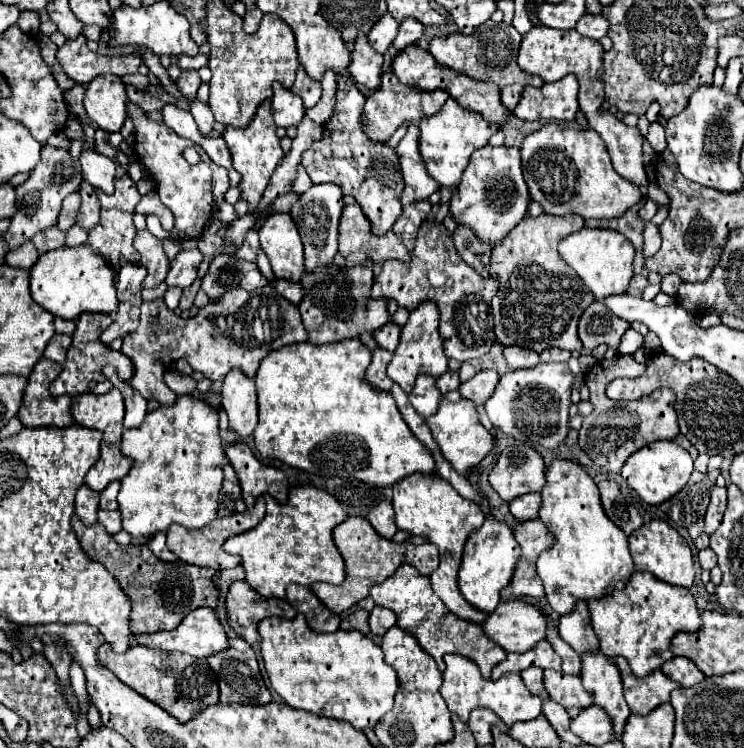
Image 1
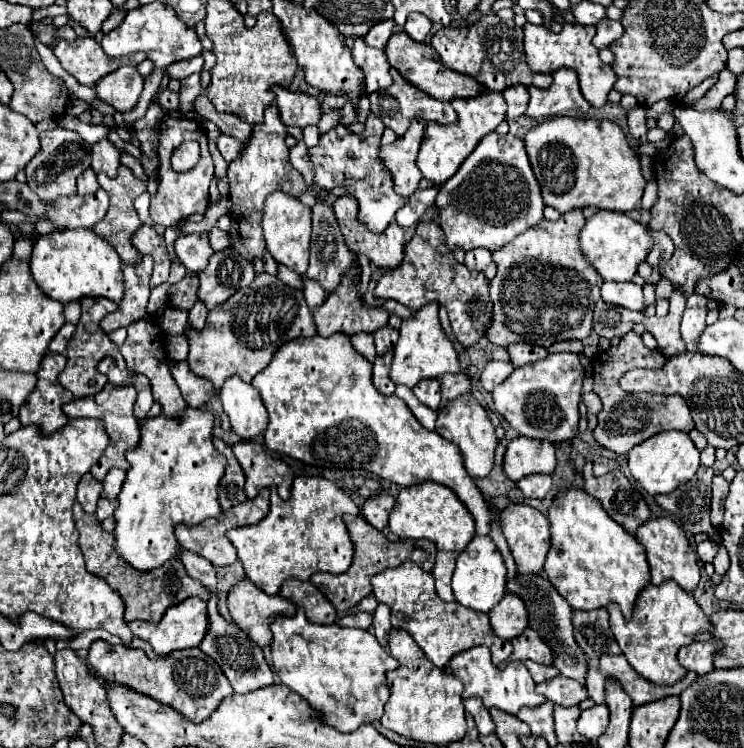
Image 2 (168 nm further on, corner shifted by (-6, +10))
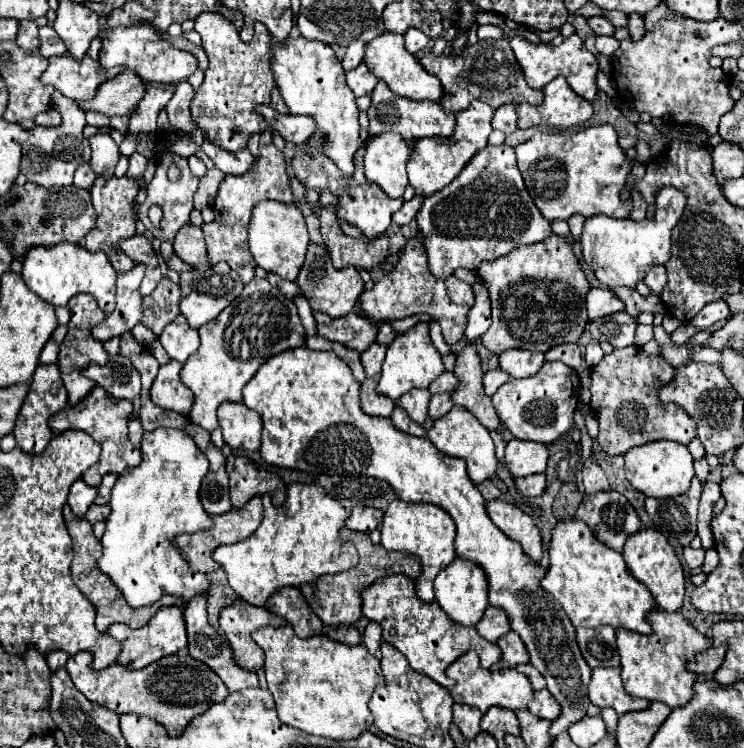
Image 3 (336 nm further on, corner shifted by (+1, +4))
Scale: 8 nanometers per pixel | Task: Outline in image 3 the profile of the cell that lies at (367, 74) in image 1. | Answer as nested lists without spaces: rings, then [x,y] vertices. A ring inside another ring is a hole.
[[[362,62],[360,66],[356,66],[354,70],[346,72],[346,84],[350,86],[350,90],[354,92],[354,96],[364,96],[370,94],[374,90],[374,86],[378,84],[378,78],[368,70],[368,66]]]

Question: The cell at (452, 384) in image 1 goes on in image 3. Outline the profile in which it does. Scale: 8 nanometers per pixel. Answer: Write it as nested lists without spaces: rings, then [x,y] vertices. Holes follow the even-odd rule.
[[[448,392],[436,394],[436,396],[432,396],[432,400],[430,400],[430,410],[428,410],[428,414],[436,420],[436,418],[448,414],[448,412],[452,410],[452,406],[454,406],[454,402],[452,402],[452,396],[450,396]]]

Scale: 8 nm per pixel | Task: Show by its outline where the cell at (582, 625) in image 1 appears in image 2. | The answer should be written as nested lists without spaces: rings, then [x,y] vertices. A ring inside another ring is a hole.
[[[605,608],[591,612],[573,612],[575,640],[591,660],[605,654],[621,654],[617,640],[609,628],[609,614]]]

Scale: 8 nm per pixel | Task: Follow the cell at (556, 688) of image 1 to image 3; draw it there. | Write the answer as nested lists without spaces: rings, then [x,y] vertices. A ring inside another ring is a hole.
[[[548,688],[534,692],[530,702],[528,702],[528,710],[544,720],[556,720],[562,712],[562,706],[558,704],[558,700],[548,692]]]

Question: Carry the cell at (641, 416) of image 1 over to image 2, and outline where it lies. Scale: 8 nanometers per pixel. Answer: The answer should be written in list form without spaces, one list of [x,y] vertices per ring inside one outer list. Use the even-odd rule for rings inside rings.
[[[629,332],[621,338],[619,346],[611,346],[609,350],[603,350],[593,360],[593,392],[601,398],[603,410],[599,412],[599,426],[595,428],[595,440],[617,454],[627,454],[633,446],[641,444],[643,440],[665,432],[665,430],[681,430],[691,432],[693,430],[693,418],[689,412],[687,402],[681,396],[663,396],[663,394],[649,394],[649,392],[625,392],[619,386],[619,378],[623,372],[633,368],[661,368],[667,362],[667,356],[663,356],[659,350],[649,350],[641,336],[635,332]]]

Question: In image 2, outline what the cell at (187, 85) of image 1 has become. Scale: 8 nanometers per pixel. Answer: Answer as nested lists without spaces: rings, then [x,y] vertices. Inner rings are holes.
[[[199,72],[187,76],[181,80],[181,92],[179,92],[179,110],[183,112],[185,118],[195,118],[195,98],[201,94],[201,80]]]

